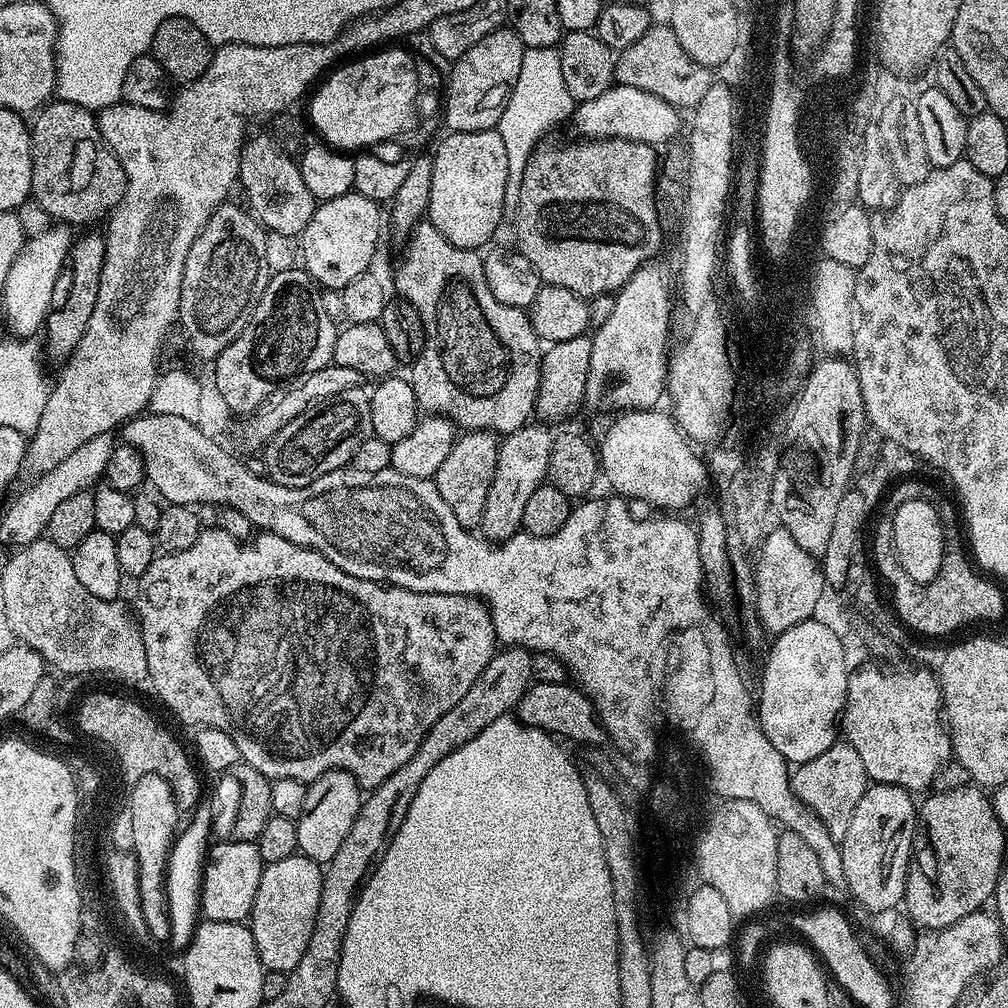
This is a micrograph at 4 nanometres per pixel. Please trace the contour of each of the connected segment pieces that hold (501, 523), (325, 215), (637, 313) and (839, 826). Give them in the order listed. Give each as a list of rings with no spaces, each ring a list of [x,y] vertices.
[[[529,422],[518,430],[507,433],[498,444],[498,462],[494,470],[494,482],[490,482],[490,494],[486,494],[486,510],[482,510],[479,531],[485,540],[503,542],[515,532],[521,531],[522,510],[530,494],[545,483],[550,466],[550,446],[553,433],[547,432],[540,422]]]
[[[356,191],[317,203],[310,222],[298,240],[302,268],[321,289],[342,289],[358,274],[373,267],[376,243],[380,240],[380,208],[377,201]]]
[[[656,262],[643,264],[615,293],[612,309],[600,324],[597,332],[591,333],[590,374],[586,378],[584,404],[601,408],[604,412],[617,410],[652,410],[666,392],[667,366],[669,364],[668,323],[672,320],[672,304],[668,301],[668,276]]]
[[[847,742],[834,743],[830,750],[818,754],[818,758],[810,758],[810,762],[799,765],[791,773],[791,778],[797,798],[823,822],[837,842],[843,840],[846,826],[850,826],[850,818],[854,814],[854,806],[858,806],[858,798],[862,798],[870,783],[858,750]]]

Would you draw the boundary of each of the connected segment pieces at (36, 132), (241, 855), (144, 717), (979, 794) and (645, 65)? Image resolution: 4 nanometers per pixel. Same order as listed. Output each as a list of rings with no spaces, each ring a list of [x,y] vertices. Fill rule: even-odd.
[[[56,98],[39,109],[34,119],[30,124],[31,199],[41,204],[53,221],[64,226],[92,226],[95,220],[103,221],[120,204],[128,189],[128,179],[119,158],[100,133],[100,122],[93,109]]]
[[[253,842],[213,843],[207,849],[204,861],[203,883],[200,886],[199,911],[204,920],[218,922],[247,921],[252,914],[254,894],[258,894],[258,882],[262,878],[264,859],[258,854]]]
[[[96,692],[81,702],[74,720],[76,724],[84,720],[84,728],[88,728],[88,732],[104,736],[108,744],[116,744],[116,751],[124,756],[124,768],[128,768],[128,776],[142,778],[146,774],[158,774],[158,778],[166,778],[166,782],[170,782],[170,790],[174,790],[174,806],[178,806],[180,824],[185,826],[191,822],[202,799],[197,765],[191,755],[188,757],[184,753],[183,746],[142,705],[124,696],[115,696],[112,692]]]
[[[969,786],[967,788],[959,788],[958,790],[946,790],[945,792],[932,792],[931,794],[925,795],[923,799],[924,798],[925,800],[923,801],[921,799],[918,804],[918,827],[912,839],[912,860],[908,864],[908,881],[904,887],[902,908],[905,908],[903,911],[906,913],[907,919],[911,920],[917,929],[932,928],[931,930],[939,930],[950,926],[954,922],[958,922],[962,918],[966,918],[971,912],[981,911],[981,909],[987,905],[984,903],[989,903],[989,901],[992,900],[994,886],[998,882],[1000,868],[1006,862],[1006,856],[1004,856],[1004,840],[1006,840],[1006,834],[994,814],[991,799],[986,795],[985,789],[979,786]]]
[[[664,22],[653,23],[634,46],[626,46],[616,56],[615,83],[646,90],[646,94],[654,94],[654,98],[662,98],[662,102],[670,102],[681,110],[695,109],[713,82],[713,73],[703,64],[692,61],[690,54],[682,50],[682,42],[678,42],[674,30]]]

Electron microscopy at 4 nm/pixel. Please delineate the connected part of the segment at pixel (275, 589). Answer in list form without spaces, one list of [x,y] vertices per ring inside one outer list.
[[[223,526],[205,527],[194,546],[181,552],[157,555],[146,574],[139,576],[137,584],[140,585],[136,588],[134,612],[140,621],[142,642],[146,646],[147,683],[152,684],[157,698],[182,723],[225,732],[234,746],[238,746],[240,760],[271,781],[294,778],[311,782],[331,768],[337,768],[349,772],[361,789],[378,787],[394,774],[394,770],[406,766],[406,762],[414,758],[430,726],[434,726],[446,710],[458,706],[458,701],[470,686],[474,686],[478,674],[486,670],[490,658],[498,651],[494,622],[483,600],[477,600],[475,596],[418,593],[409,588],[394,588],[366,578],[354,578],[346,574],[346,570],[338,570],[334,562],[322,558],[322,554],[313,548],[303,548],[273,532],[260,532],[245,542],[235,540]]]

